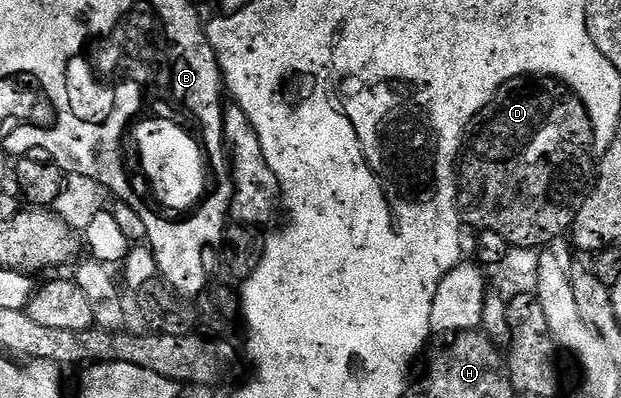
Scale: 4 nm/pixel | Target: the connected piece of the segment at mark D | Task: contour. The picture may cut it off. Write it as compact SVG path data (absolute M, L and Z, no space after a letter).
M521 77L511 79L509 83L504 83L496 91L496 96L481 109L476 116L475 130L465 138L462 144L460 158L458 160L458 190L456 193L456 203L460 206L460 217L465 224L476 227L477 232L490 230L504 237L507 243L513 248L518 247L538 247L547 248L554 242L560 234L567 232L571 228L573 219L576 218L576 208L580 206L582 196L589 186L594 175L594 144L596 138L592 132L592 122L588 116L588 111L584 108L583 101L573 91L567 87L558 85L557 80L548 77L543 80L544 87L540 87L541 80L536 77Z

